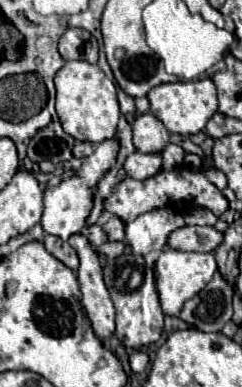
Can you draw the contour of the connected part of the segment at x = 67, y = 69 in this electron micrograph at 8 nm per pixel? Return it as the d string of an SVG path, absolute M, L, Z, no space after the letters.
M65 62L55 74L55 108L63 130L75 140L105 142L115 136L119 122L119 102L113 82L103 74L97 64L89 62Z

